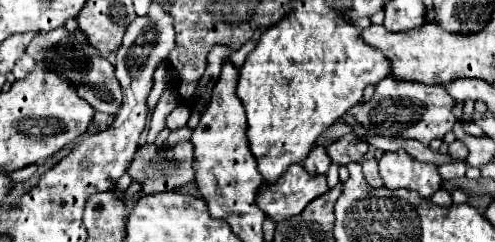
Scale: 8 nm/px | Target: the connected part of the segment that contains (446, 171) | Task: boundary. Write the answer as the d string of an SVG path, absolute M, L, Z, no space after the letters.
M455 160L449 164L441 164L439 166L439 174L443 180L451 180L451 178L463 178L467 170L467 162L465 160Z

